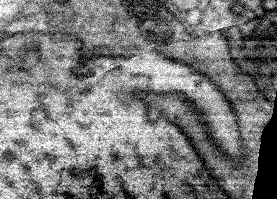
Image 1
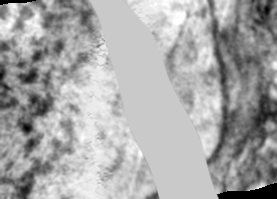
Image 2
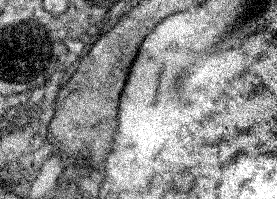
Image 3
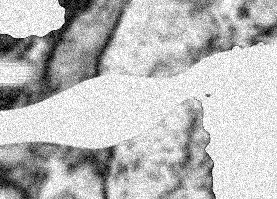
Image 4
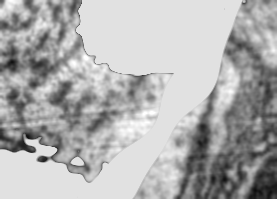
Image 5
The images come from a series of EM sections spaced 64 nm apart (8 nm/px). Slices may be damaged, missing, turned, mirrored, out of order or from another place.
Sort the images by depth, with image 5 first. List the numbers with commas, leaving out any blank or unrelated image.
5, 2, 4, 3, 1

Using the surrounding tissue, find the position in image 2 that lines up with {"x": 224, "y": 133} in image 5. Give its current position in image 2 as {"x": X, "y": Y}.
{"x": 243, "y": 57}

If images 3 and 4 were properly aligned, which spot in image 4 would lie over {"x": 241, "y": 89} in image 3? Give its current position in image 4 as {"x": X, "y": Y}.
{"x": 221, "y": 42}

